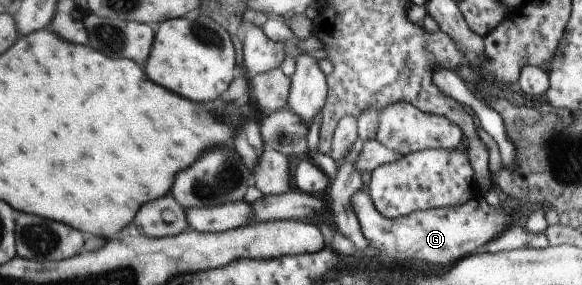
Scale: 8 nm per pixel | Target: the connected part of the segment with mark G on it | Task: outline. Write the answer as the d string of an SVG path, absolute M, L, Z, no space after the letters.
M363 188L356 191L349 201L356 204L358 223L366 243L373 245L373 249L377 249L381 255L393 261L403 261L409 257L425 264L440 265L441 269L452 266L466 255L479 252L484 243L497 237L517 217L504 201L493 207L481 197L469 198L451 209L417 210L393 219L384 218L375 209L368 192Z

